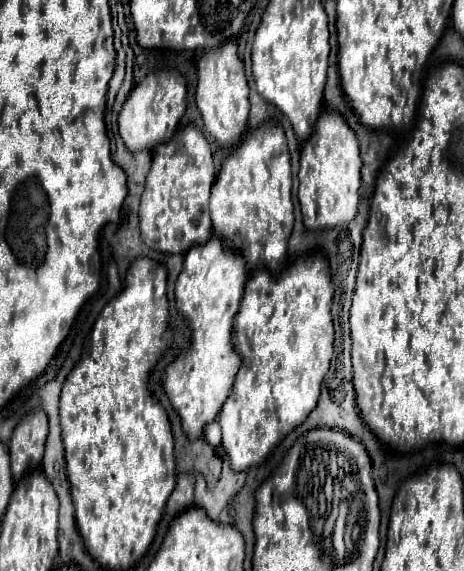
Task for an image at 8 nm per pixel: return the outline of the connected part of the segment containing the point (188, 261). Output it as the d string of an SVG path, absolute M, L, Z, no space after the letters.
M212 236L204 246L196 246L186 252L184 268L176 280L176 306L184 314L184 318L188 320L188 324L192 328L192 346L184 356L180 356L176 362L168 364L166 376L164 376L164 390L166 390L172 406L176 408L176 412L182 418L184 432L192 440L198 438L204 432L204 426L218 416L218 412L234 384L236 372L240 368L240 356L232 348L232 320L240 308L244 284L246 284L244 258L238 252L226 250L224 242L220 242L220 238Z

